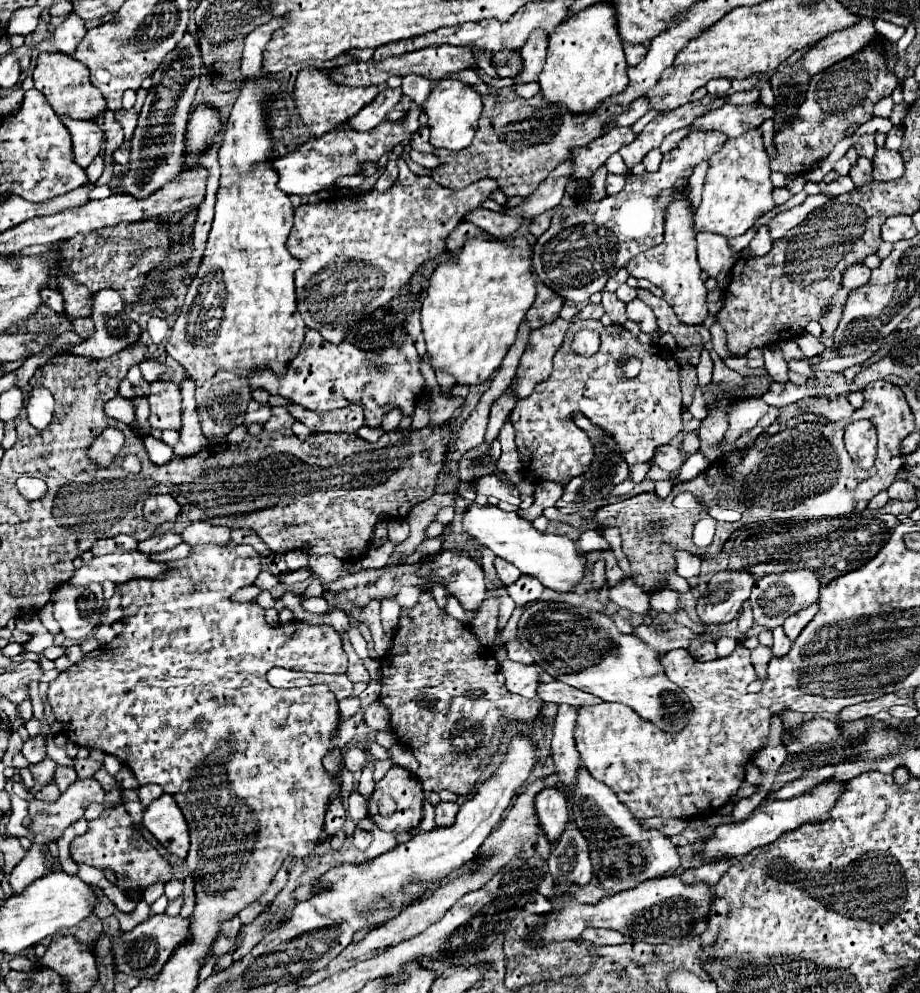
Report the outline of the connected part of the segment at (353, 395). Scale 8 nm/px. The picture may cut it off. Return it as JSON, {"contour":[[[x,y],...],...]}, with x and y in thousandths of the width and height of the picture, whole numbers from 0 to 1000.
{"contour":[[[336,332],[332,336],[327,352],[312,367],[312,373],[308,377],[301,377],[292,371],[275,371],[266,381],[273,393],[286,391],[292,397],[303,397],[342,415],[373,411],[379,405],[388,403],[395,407],[399,429],[414,429],[416,419],[429,409],[436,411],[438,417],[449,417],[451,405],[460,397],[455,356],[447,340],[442,340],[438,346],[425,346],[414,356],[403,356],[390,352],[379,344],[371,344],[368,348],[364,348],[351,342],[351,338],[345,332]]]}

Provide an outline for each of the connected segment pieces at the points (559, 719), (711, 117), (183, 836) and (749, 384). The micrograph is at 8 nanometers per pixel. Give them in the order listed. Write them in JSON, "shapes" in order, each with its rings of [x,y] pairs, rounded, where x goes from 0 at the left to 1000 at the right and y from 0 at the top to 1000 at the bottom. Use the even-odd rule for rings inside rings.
{"shapes":[[[[608,711],[608,717],[603,721],[601,745],[599,745],[599,761],[605,771],[603,777],[614,794],[621,794],[625,790],[625,775],[632,771],[632,763],[623,743],[625,721],[627,715],[623,711]]],[[[827,103],[814,105],[814,107],[786,107],[777,111],[768,111],[764,117],[755,119],[751,127],[747,127],[749,133],[753,131],[782,131],[790,137],[805,137],[814,129],[825,129],[829,121],[838,119],[840,111],[829,107]]],[[[177,800],[164,808],[155,818],[155,832],[171,844],[171,848],[182,854],[182,858],[201,864],[205,856],[203,828],[190,810],[186,800]]],[[[777,361],[775,369],[775,381],[766,395],[766,407],[771,413],[779,411],[784,415],[792,415],[792,411],[803,403],[816,403],[816,401],[829,401],[829,397],[838,391],[838,379],[808,379],[795,371],[790,371],[782,361]],[[775,399],[779,405],[775,407]]]]}

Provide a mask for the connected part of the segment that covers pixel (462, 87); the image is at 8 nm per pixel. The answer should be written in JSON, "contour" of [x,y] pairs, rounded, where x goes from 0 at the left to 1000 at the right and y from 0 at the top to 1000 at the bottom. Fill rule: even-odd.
{"contour":[[[482,79],[473,85],[466,101],[460,107],[460,113],[466,117],[466,129],[468,129],[468,145],[473,149],[488,149],[488,151],[501,151],[508,149],[514,141],[514,135],[518,131],[521,117],[525,113],[523,95],[501,81],[495,79]]]}

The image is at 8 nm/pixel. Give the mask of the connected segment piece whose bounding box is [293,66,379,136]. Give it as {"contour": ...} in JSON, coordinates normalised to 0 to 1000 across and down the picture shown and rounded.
{"contour":[[[332,66],[323,75],[318,99],[321,99],[321,105],[325,109],[325,117],[338,129],[338,135],[340,137],[351,137],[355,131],[362,131],[366,125],[375,123],[377,119],[384,119],[395,107],[403,105],[410,95],[412,95],[412,89],[410,87],[382,89],[382,87],[375,87],[375,85],[364,83],[360,79],[358,70]]]}

